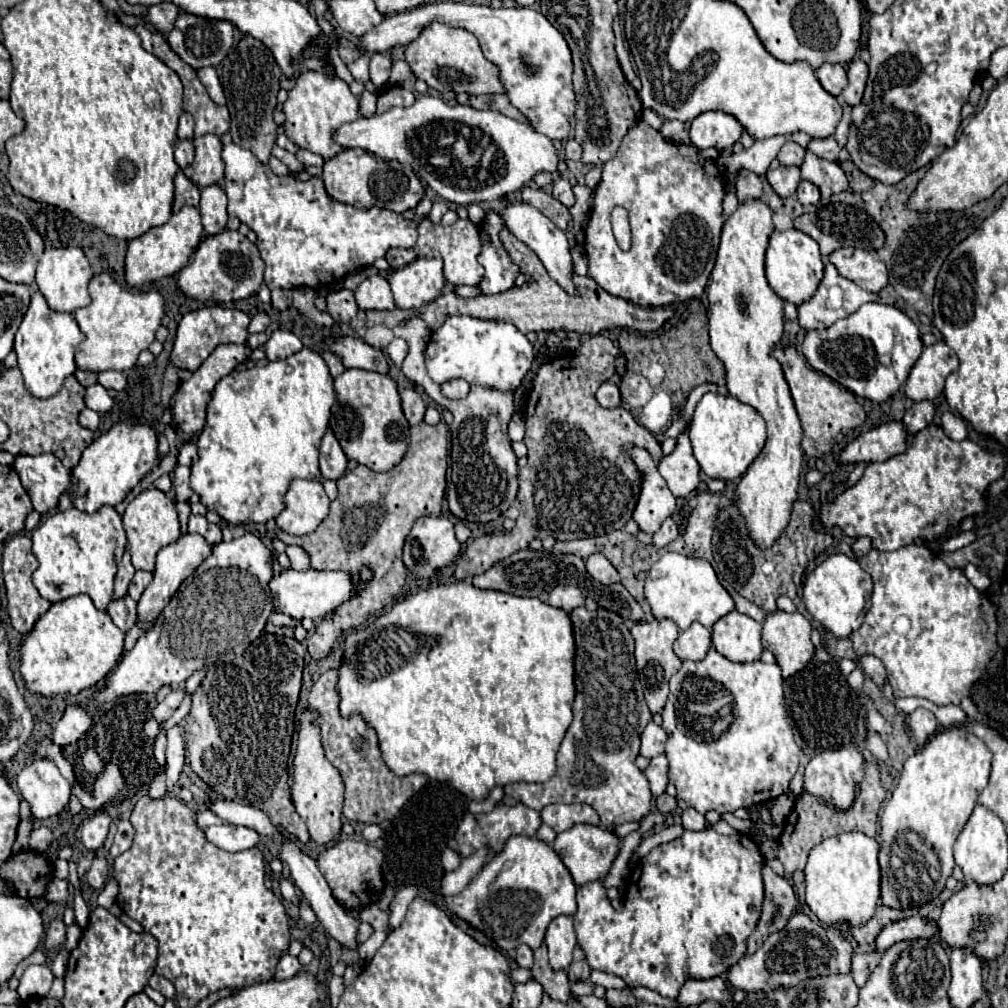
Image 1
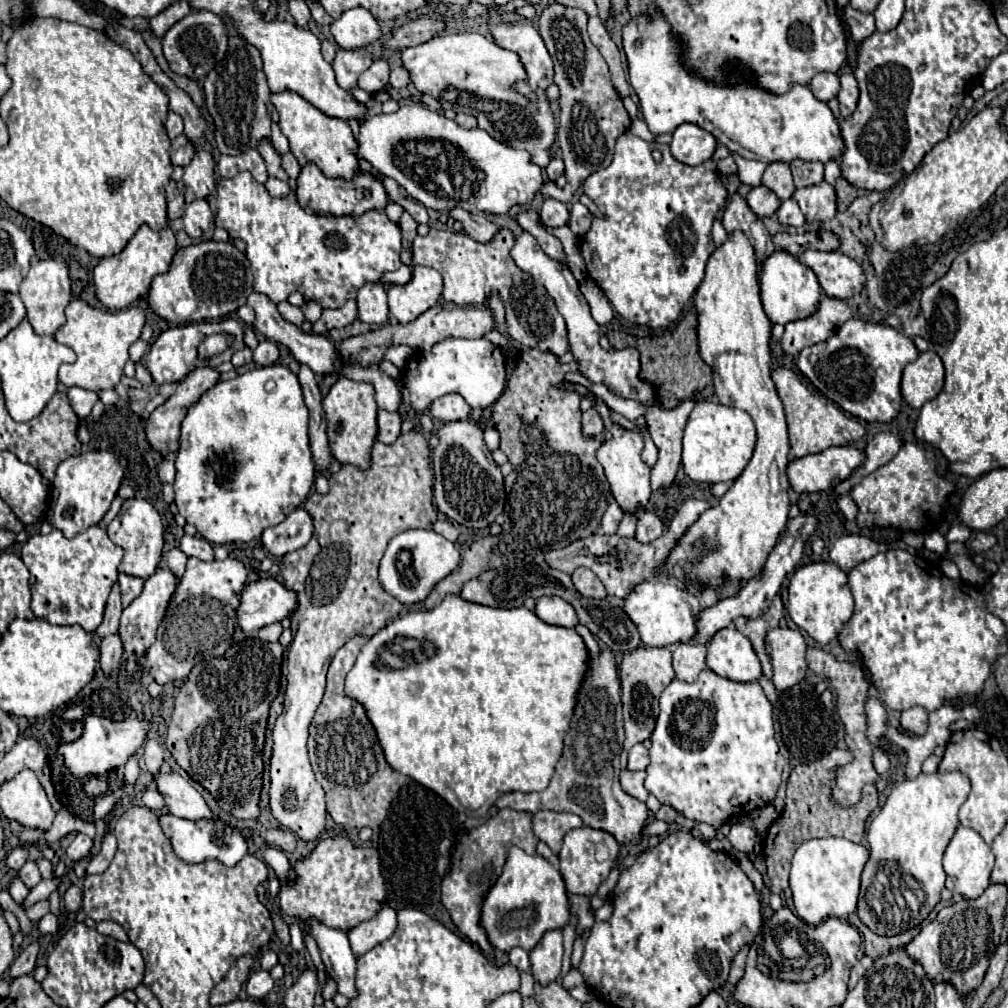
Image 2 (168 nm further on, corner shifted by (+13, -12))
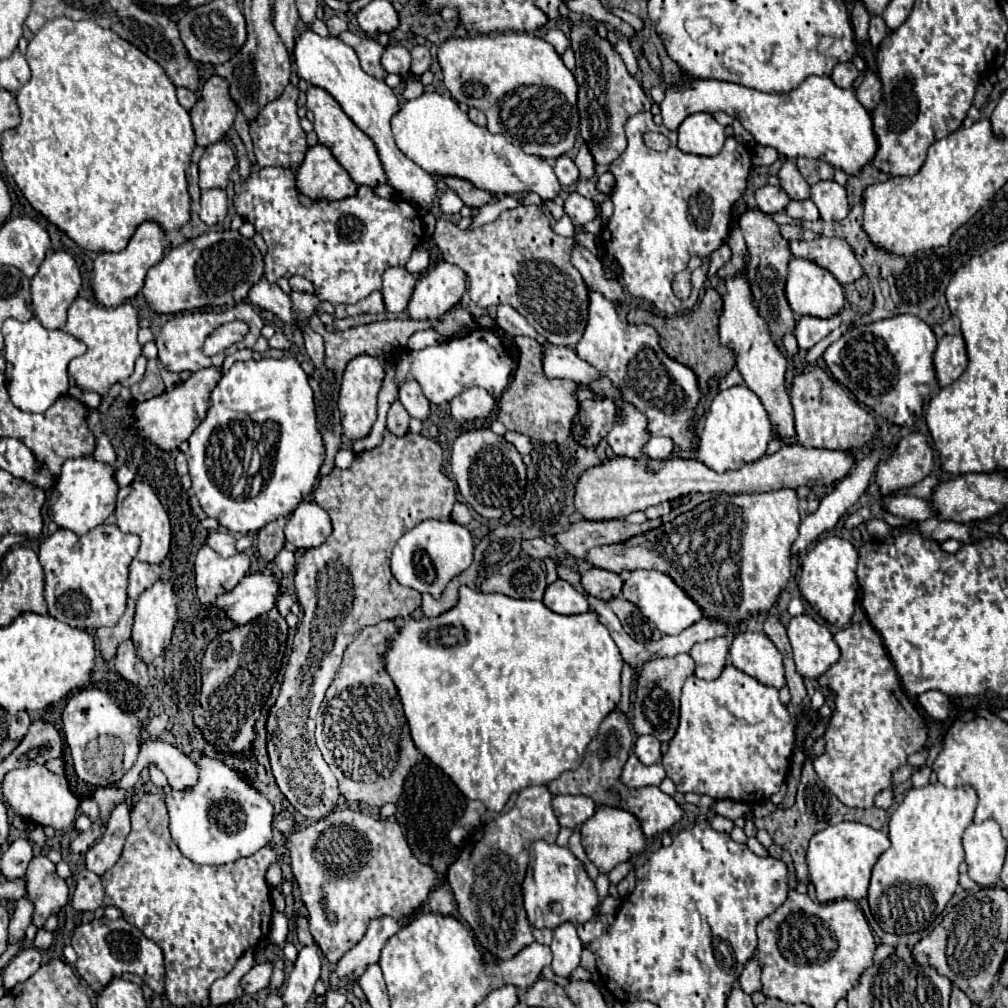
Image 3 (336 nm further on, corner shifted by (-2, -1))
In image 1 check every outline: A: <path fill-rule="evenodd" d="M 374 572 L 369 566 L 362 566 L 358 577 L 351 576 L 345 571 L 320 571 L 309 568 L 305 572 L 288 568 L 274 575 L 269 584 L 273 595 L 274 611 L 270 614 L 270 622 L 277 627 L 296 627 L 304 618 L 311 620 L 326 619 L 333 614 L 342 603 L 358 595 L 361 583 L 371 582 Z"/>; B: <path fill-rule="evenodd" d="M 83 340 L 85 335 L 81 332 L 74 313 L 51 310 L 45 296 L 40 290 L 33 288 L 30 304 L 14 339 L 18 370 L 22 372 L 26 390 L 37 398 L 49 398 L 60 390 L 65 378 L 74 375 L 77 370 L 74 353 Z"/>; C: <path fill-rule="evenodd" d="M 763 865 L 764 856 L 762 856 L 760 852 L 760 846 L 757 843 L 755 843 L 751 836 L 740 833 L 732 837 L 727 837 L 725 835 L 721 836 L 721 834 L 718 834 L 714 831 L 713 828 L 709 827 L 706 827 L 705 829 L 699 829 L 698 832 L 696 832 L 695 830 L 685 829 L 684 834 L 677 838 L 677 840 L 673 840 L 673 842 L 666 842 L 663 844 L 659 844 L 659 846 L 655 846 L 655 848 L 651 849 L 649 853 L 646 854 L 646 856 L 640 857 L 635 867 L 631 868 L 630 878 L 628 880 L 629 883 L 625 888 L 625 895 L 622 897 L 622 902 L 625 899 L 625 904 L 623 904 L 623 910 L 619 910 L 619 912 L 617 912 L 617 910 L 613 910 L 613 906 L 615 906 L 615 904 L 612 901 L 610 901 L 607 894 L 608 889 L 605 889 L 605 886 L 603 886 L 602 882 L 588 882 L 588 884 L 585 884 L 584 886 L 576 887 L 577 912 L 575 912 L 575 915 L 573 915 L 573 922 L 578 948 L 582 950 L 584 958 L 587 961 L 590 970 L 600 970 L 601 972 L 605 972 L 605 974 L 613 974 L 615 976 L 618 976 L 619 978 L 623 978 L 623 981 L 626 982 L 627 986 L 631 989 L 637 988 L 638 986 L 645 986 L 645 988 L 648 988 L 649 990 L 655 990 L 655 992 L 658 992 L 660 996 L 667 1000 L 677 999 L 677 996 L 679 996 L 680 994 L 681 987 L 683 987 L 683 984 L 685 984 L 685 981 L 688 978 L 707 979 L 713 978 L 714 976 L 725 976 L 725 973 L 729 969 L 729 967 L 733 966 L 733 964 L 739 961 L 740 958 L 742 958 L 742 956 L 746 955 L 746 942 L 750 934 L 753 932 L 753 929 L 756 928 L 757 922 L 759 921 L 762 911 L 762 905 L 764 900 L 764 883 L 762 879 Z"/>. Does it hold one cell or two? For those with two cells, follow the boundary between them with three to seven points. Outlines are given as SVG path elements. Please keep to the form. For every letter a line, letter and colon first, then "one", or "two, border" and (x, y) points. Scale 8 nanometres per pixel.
A: two, border (274, 611), (281, 611), (299, 623)
B: one
C: one

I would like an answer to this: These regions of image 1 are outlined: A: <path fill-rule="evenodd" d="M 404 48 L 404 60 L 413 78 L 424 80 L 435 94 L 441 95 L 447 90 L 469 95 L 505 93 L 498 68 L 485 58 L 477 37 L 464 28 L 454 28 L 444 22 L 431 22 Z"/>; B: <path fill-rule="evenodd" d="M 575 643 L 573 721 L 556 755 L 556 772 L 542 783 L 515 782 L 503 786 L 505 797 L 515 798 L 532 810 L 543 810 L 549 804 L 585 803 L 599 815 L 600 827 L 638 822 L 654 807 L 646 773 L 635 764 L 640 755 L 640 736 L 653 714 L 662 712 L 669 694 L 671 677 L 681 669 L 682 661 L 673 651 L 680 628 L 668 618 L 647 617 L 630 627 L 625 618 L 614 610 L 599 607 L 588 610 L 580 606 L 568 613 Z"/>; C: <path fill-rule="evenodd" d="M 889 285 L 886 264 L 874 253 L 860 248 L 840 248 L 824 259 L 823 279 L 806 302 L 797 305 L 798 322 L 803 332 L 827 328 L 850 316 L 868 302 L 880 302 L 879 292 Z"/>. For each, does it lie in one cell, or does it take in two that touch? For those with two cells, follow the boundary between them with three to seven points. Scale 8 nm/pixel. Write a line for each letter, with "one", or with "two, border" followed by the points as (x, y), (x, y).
A: one
B: two, border (630, 627), (637, 678), (645, 703), (652, 714)
C: two, border (828, 259), (844, 277), (864, 289), (878, 293)

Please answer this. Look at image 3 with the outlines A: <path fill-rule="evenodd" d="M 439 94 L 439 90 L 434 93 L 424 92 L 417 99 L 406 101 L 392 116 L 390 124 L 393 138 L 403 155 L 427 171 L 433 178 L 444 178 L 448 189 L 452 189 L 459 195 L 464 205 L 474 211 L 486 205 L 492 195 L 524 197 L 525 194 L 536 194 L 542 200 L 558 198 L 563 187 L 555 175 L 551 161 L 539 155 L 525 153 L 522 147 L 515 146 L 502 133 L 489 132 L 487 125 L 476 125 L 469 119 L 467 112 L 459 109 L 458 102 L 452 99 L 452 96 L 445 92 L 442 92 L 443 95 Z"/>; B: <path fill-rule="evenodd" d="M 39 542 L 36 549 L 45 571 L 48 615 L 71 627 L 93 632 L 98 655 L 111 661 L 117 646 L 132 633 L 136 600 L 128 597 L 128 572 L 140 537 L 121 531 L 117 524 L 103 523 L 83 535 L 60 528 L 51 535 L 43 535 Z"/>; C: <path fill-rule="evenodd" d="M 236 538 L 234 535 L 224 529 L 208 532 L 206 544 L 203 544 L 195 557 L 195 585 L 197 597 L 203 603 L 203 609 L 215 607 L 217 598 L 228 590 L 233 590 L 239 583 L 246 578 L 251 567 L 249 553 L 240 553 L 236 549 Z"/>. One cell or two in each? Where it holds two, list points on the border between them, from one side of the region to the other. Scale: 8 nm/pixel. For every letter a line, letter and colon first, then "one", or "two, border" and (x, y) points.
A: two, border (444, 178), (463, 178), (478, 188), (487, 190), (492, 194)
B: two, border (128, 597), (125, 600), (122, 615), (114, 624), (99, 626), (92, 631)
C: two, border (206, 544), (225, 557), (235, 554), (237, 551)

